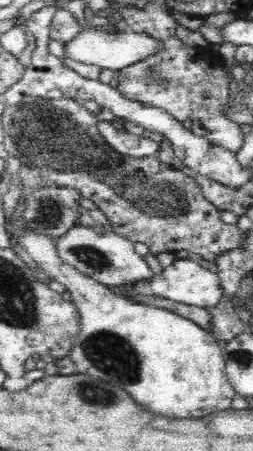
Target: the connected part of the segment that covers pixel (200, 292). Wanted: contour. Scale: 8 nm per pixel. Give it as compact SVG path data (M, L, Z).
M177 259L166 268L163 268L161 274L155 274L147 281L141 281L139 284L128 287L132 293L140 295L160 296L176 302L192 306L201 306L210 308L216 306L223 295L223 288L219 274L211 272L202 267L199 262L188 259Z

